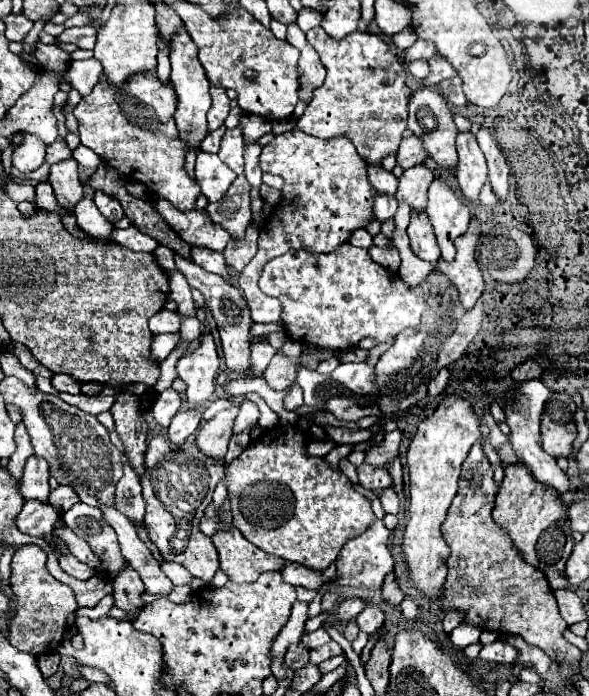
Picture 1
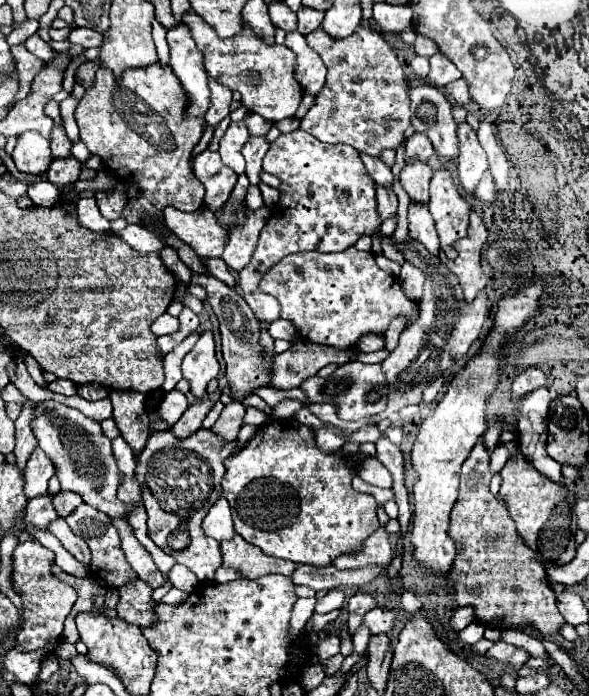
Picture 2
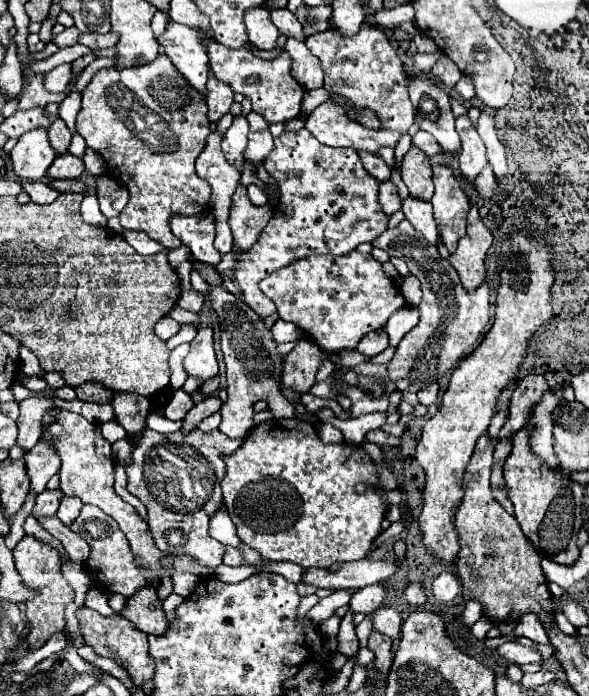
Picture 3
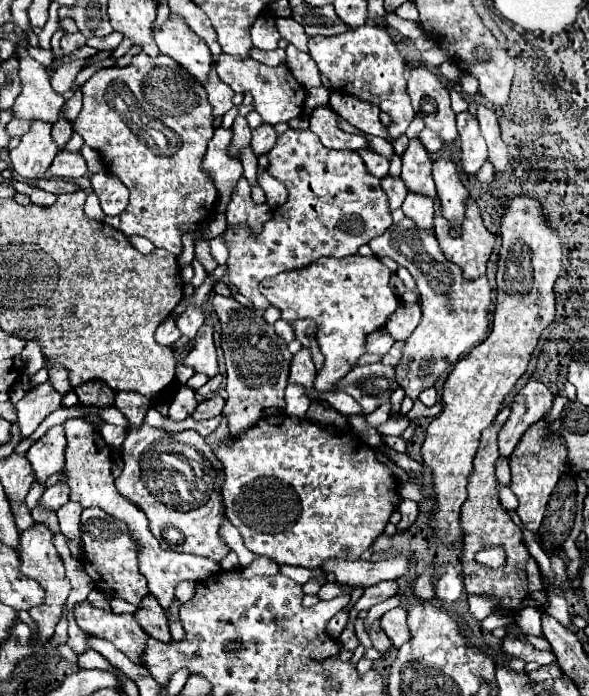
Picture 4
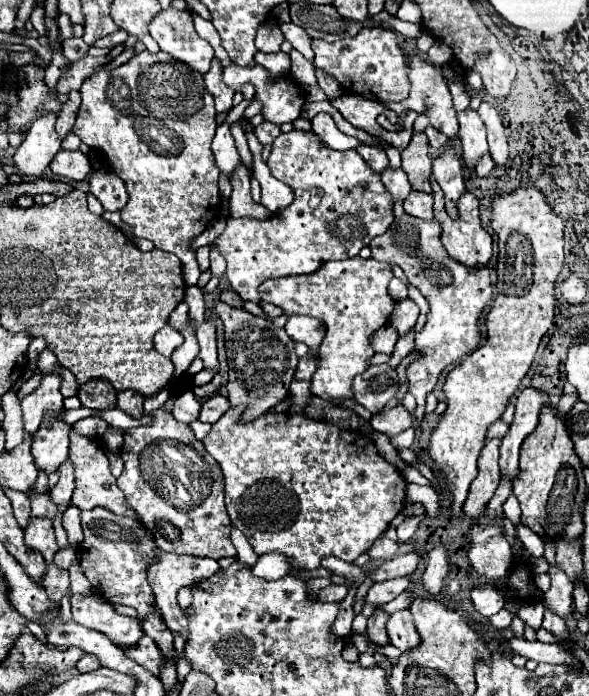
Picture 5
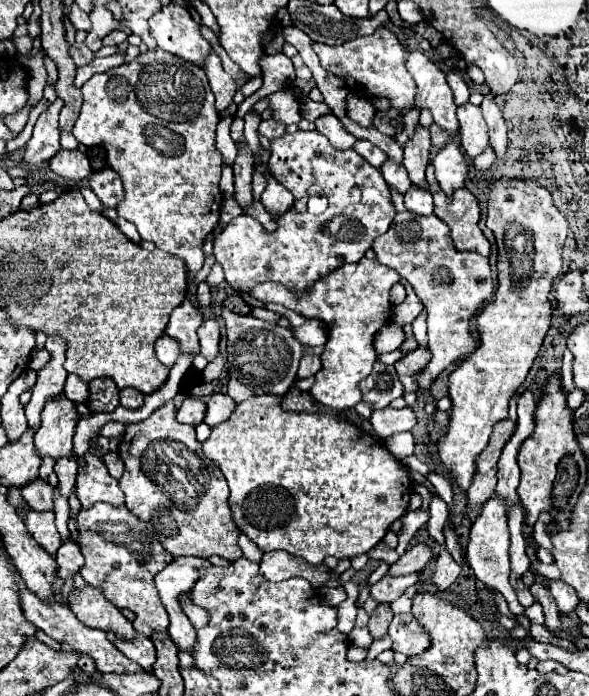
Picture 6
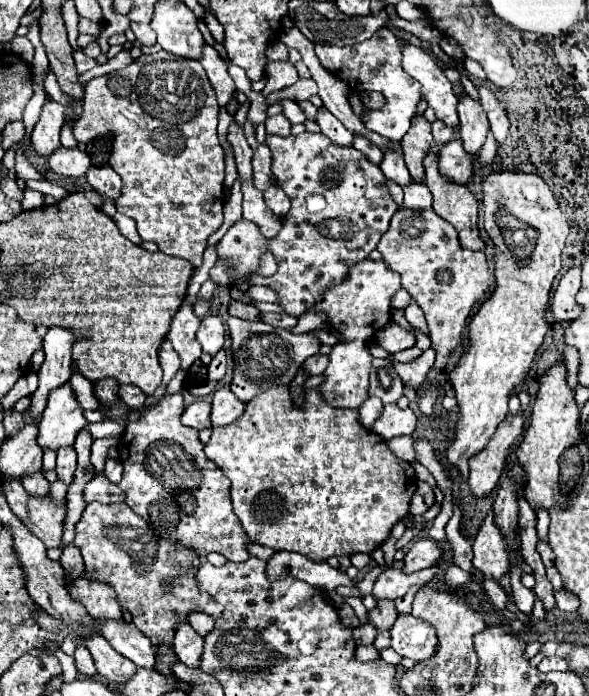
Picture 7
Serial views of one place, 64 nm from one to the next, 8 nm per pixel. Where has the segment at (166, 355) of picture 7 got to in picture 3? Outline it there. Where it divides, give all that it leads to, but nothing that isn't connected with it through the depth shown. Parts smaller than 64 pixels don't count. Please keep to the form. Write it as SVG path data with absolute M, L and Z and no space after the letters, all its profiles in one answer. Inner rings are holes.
M166 316L156 324L156 336L160 336L162 340L170 340L174 334L178 334L178 330L180 330L180 324L170 316Z

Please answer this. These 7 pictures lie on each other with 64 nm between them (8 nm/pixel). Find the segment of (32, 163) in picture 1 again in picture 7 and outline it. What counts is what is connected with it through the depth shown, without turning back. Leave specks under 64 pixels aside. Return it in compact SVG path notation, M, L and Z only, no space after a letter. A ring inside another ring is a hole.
M46 98L42 114L32 132L32 146L38 156L48 158L60 146L60 130L64 124L64 106Z

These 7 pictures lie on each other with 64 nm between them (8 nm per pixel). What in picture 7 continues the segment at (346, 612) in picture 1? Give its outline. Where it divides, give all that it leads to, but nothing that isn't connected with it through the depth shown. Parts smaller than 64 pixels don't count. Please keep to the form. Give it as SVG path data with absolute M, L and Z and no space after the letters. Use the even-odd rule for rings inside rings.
M386 568L376 584L374 584L374 590L372 594L376 596L376 600L396 600L400 596L406 594L406 590L416 584L416 586L424 586L428 584L430 580L434 580L438 576L438 568L426 568L426 570L420 570L420 572L414 572L414 574L406 574L398 568Z

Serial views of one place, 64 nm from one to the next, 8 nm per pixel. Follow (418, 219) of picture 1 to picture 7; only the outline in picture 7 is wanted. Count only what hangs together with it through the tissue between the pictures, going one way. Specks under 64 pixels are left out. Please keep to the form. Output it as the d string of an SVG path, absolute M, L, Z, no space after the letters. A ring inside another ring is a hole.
M410 182L404 186L404 206L406 208L432 208L432 194L424 182Z

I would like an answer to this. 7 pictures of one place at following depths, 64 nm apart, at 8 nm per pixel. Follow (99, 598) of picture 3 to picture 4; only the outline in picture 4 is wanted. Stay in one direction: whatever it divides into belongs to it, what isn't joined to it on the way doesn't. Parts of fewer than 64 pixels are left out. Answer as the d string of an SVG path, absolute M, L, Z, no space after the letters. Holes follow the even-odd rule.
M93 589L90 594L88 595L87 601L90 602L93 606L96 606L97 608L102 608L106 611L111 611L110 603L105 597L107 596L106 593L100 592L99 590Z

